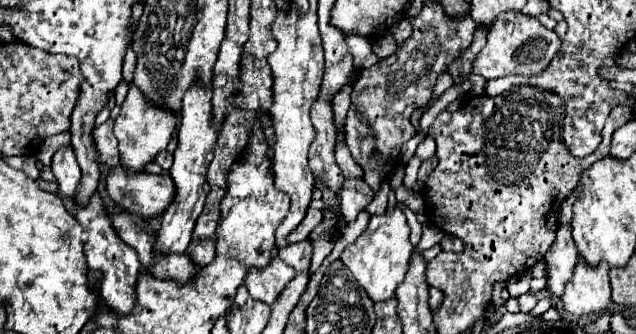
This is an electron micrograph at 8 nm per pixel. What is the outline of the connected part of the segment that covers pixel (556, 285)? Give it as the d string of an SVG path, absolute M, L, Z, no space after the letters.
M559 226L551 250L545 254L547 262L547 290L557 300L565 292L565 284L577 266L577 246L571 236L571 226Z

